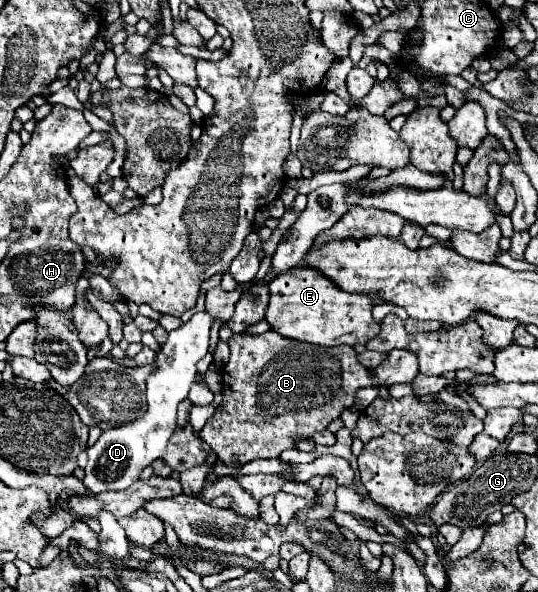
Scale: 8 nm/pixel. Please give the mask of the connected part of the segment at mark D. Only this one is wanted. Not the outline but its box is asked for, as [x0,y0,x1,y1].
[84,311,212,493]

